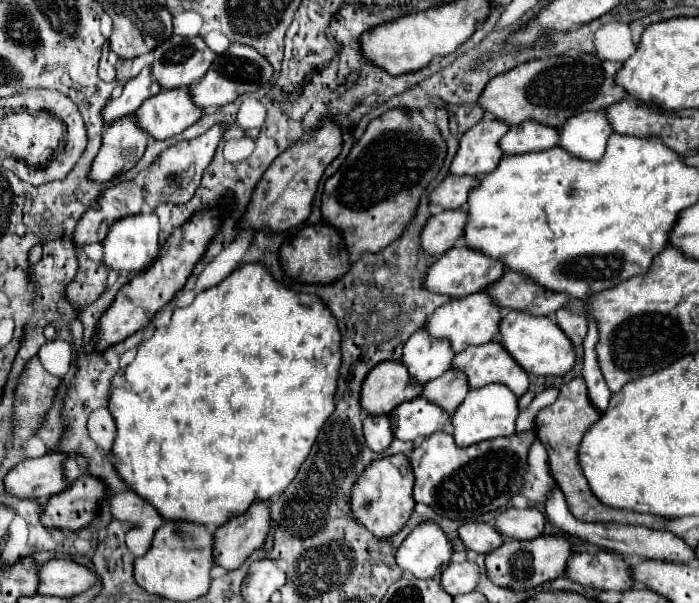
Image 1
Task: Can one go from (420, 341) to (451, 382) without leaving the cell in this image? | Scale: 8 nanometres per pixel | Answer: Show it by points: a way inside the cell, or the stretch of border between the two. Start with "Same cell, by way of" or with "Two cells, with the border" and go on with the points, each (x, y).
Two cells, with the border (424, 384), (436, 380), (436, 377), (443, 375), (451, 366)

